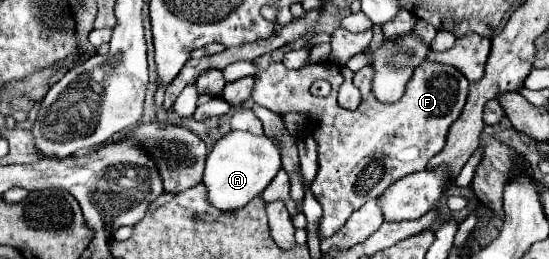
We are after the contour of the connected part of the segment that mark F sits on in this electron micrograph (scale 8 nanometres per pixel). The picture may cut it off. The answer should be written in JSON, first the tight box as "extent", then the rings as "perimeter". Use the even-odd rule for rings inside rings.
{"extent":[251,61,469,239],"perimeter":[[[325,61],[307,65],[295,71],[285,69],[283,63],[271,63],[255,79],[251,99],[273,113],[297,113],[307,121],[316,123],[313,137],[317,141],[319,171],[311,183],[311,193],[323,207],[319,219],[319,239],[335,235],[365,201],[377,199],[389,183],[423,171],[427,161],[441,151],[451,123],[461,113],[469,81],[455,67],[425,61],[415,67],[403,97],[397,103],[381,103],[371,91],[373,67],[363,67],[355,73],[353,85],[361,91],[361,105],[355,111],[343,109],[337,103],[337,89],[341,85],[339,65]],[[325,79],[333,91],[329,97],[313,97],[309,87],[313,81]]]}

